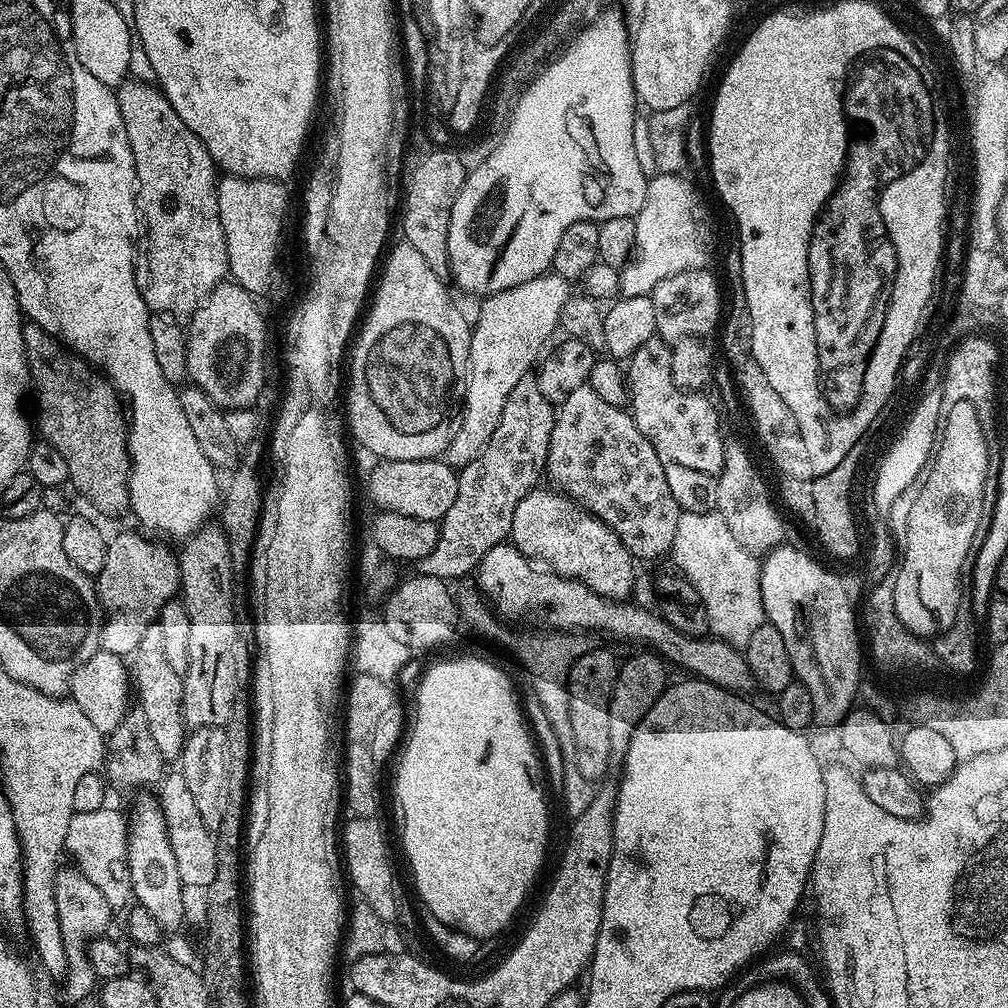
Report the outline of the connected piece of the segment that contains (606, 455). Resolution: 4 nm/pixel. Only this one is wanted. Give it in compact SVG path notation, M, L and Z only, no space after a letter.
M589 383L578 386L578 390L570 390L567 398L559 401L554 430L550 434L546 476L581 508L610 526L610 530L620 536L626 550L637 561L656 560L659 556L667 557L671 553L682 509L674 494L670 494L666 474L662 474L662 462L658 462L654 446L650 446L642 430L638 430L631 411L612 406L599 398Z

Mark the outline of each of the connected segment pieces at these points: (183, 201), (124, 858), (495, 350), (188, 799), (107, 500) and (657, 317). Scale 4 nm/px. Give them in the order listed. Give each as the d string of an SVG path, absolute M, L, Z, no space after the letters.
M128 78L115 89L115 93L118 110L122 110L122 122L126 122L126 138L134 154L142 228L148 231L148 249L144 257L142 252L136 260L136 285L152 312L190 318L200 309L204 299L228 276L226 242L216 197L218 169L206 146L192 133L190 126L178 118L178 110L170 106L155 83Z
M112 806L94 810L90 814L75 813L70 818L70 830L64 843L67 855L73 856L75 867L101 890L109 906L114 910L129 907L132 895L132 879L128 865L128 820Z
M545 274L522 282L522 286L502 290L481 303L484 305L480 308L480 317L471 325L468 382L464 385L460 425L446 453L450 467L464 468L486 450L494 430L498 430L498 418L502 418L502 406L506 406L510 390L537 367L545 351L544 343L557 334L560 315L570 299L568 288L569 281L563 277Z
M180 774L165 775L158 785L158 799L162 818L166 818L166 834L170 838L170 850L174 850L174 862L178 862L178 878L185 889L200 888L206 890L210 882L214 882L214 874L218 874L218 854L216 853L216 838L213 829L206 826L202 820L201 811L186 786L184 777Z
M31 322L25 323L24 333L22 334L22 342L24 343L24 353L26 354L26 362L28 363L28 375L30 377L31 387L34 392L40 395L40 428L38 424L38 432L50 446L54 446L54 450L58 450L62 454L62 458L66 458L66 466L68 467L68 479L71 487L76 487L98 511L104 516L120 516L123 512L129 511L128 502L128 473L132 470L132 462L128 455L128 420L126 419L126 408L122 403L122 397L117 392L116 387L112 385L111 380L104 375L103 372L92 367L88 361L82 359L81 356L75 355L71 348L65 348L59 340L55 340L49 332L44 332L42 326Z
M707 267L691 268L682 274L674 274L670 278L662 278L658 286L650 294L654 302L654 322L656 323L656 335L664 339L669 346L676 343L677 340L687 336L698 336L708 338L708 335L717 328L722 320L722 310L720 314L720 284L714 277L708 273Z

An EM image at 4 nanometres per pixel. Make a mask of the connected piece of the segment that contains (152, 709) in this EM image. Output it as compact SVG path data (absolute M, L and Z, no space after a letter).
M160 623L146 626L146 634L142 634L142 642L138 642L131 657L130 674L134 679L135 693L137 690L140 694L138 706L142 714L146 714L146 723L150 725L150 735L154 738L154 746L158 746L158 754L162 754L166 762L179 761L186 737L186 725L182 714L184 678L170 667L166 659L164 631Z

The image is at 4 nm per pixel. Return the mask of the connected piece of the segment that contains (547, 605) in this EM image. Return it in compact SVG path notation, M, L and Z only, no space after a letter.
M505 542L494 546L494 550L482 558L476 569L475 587L501 617L504 615L512 620L533 620L536 626L559 630L565 634L592 631L613 636L616 640L633 640L636 646L647 646L671 665L678 664L685 668L688 671L685 673L717 684L728 692L748 694L754 688L752 671L741 649L733 648L724 640L711 635L687 636L682 634L682 630L674 630L674 626L670 626L670 622L666 622L659 611L641 608L635 602L607 600L580 580L571 580L551 570L539 572L528 564L531 564L529 557L523 556L511 542Z

